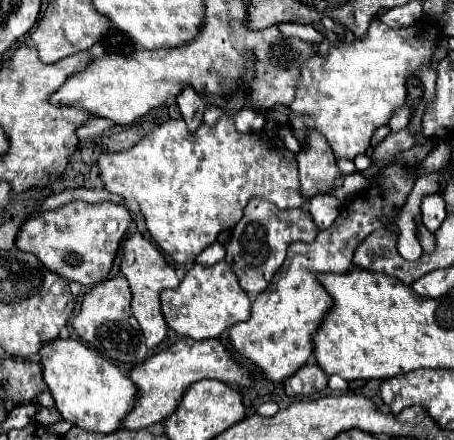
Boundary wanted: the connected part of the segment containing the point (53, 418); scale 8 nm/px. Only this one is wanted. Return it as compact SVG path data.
M32 402L32 404L36 406L36 422L38 424L58 424L58 422L62 422L62 416L54 406L46 408L46 406L36 404L36 402Z

